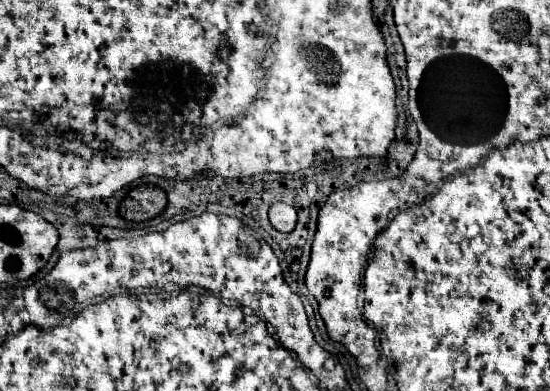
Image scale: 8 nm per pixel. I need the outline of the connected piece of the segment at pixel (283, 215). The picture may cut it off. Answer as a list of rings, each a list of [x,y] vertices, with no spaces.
[[[273,203],[269,209],[271,225],[281,233],[291,233],[297,223],[297,211],[287,203]]]

